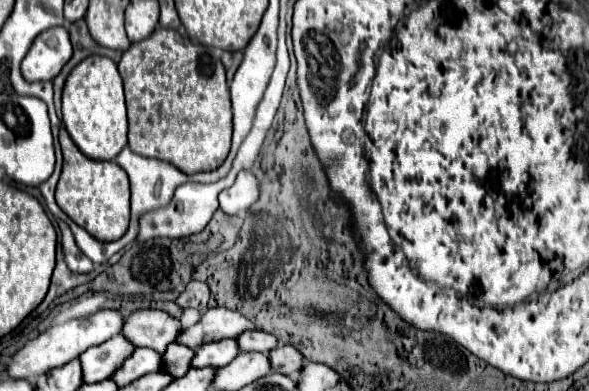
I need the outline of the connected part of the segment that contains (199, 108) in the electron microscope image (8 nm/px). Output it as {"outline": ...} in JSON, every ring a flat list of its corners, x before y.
{"outline":[[155,29,145,41,133,43,119,61,119,73,125,83,129,113,129,147,137,155,157,157,185,173,213,171,221,167,231,147,231,99,221,59,207,55,207,49,181,37,175,29]]}

